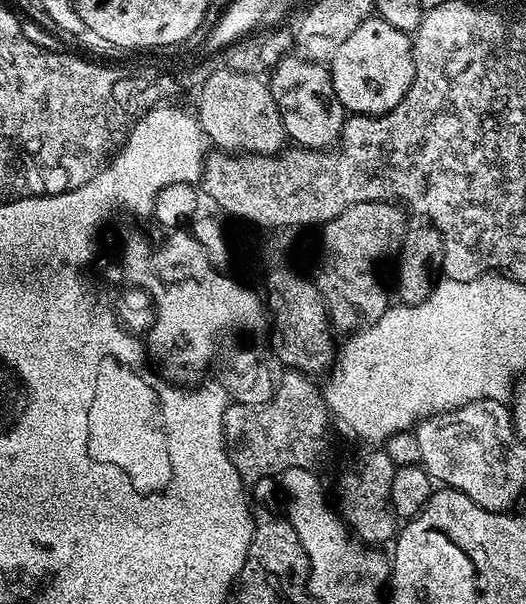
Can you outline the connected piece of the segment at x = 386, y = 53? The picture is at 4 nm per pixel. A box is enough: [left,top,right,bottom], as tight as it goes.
[330,16,415,114]

